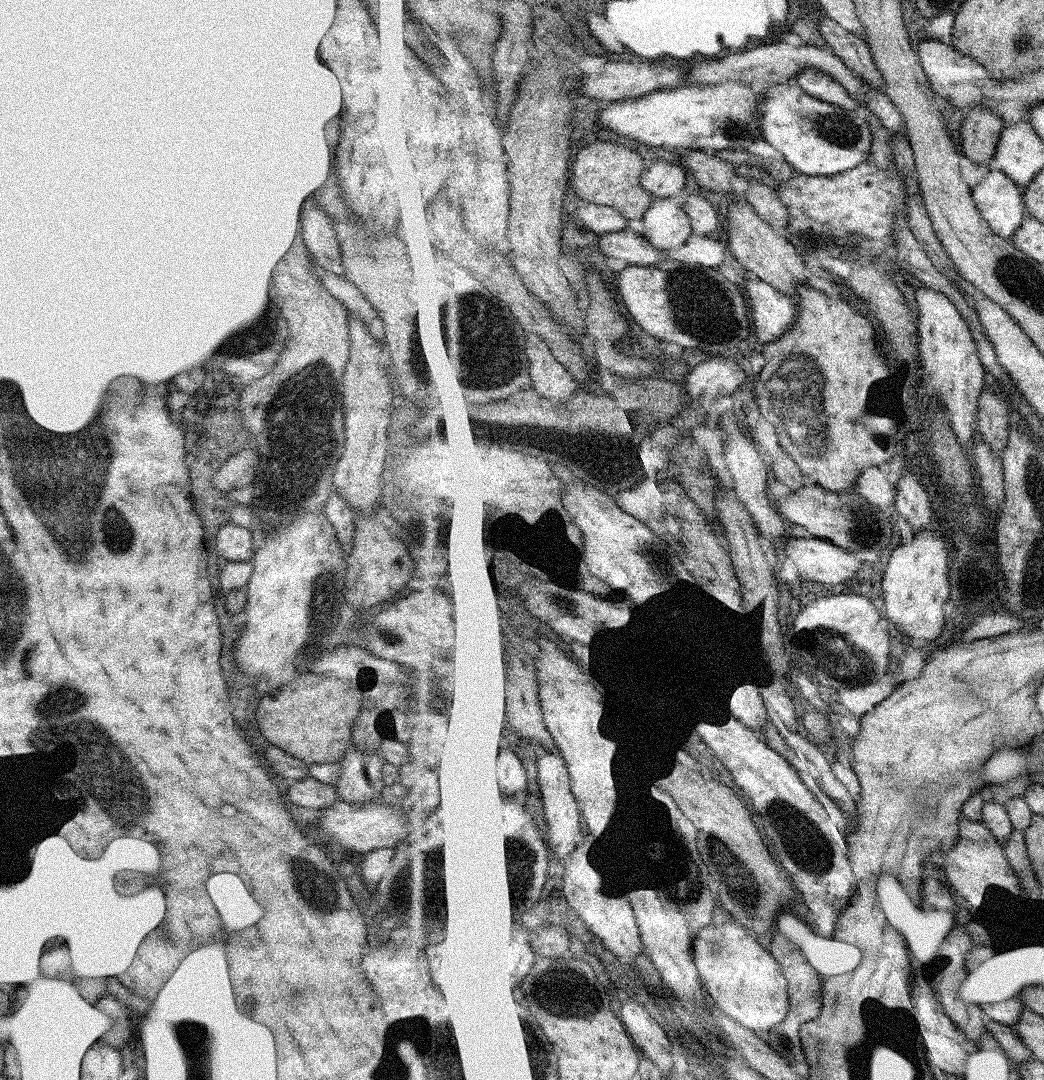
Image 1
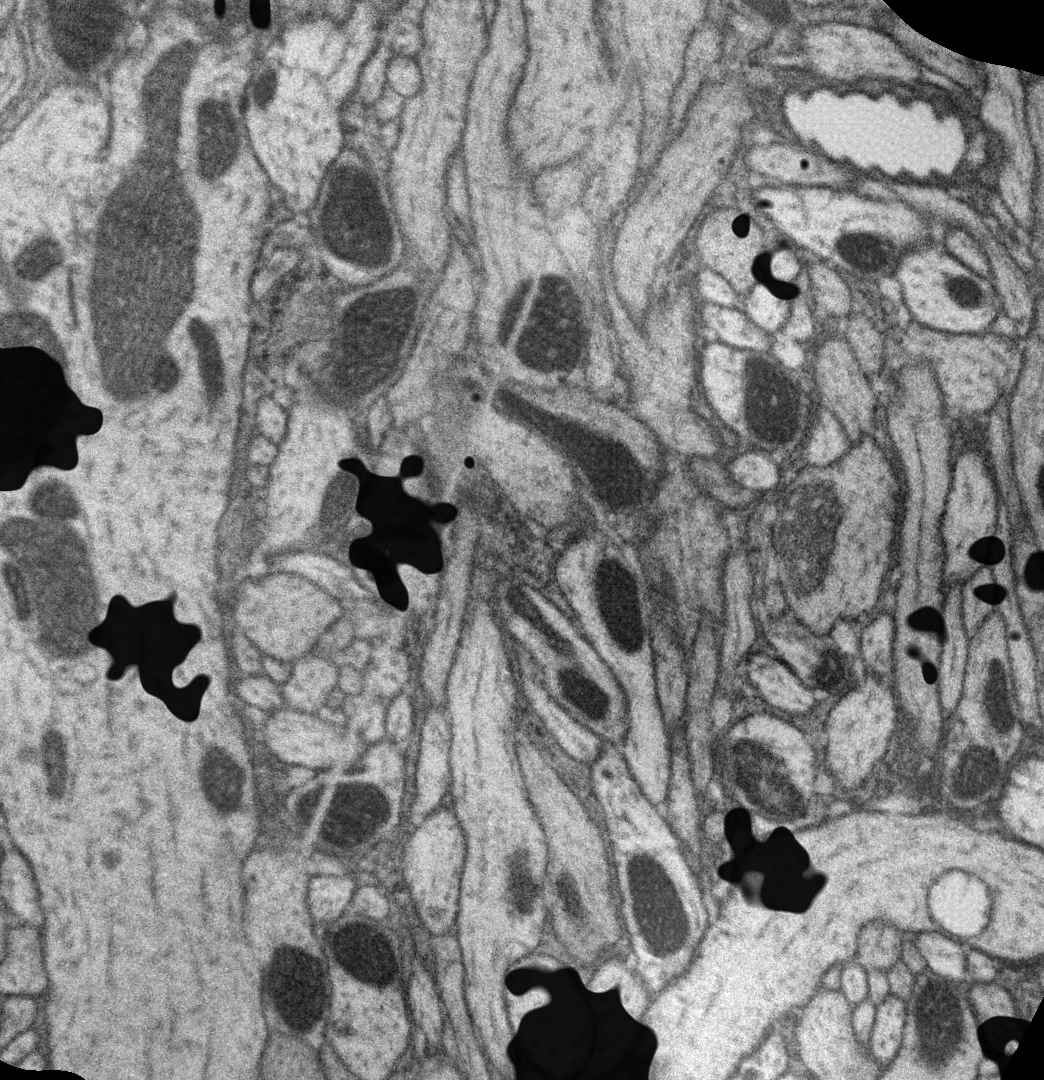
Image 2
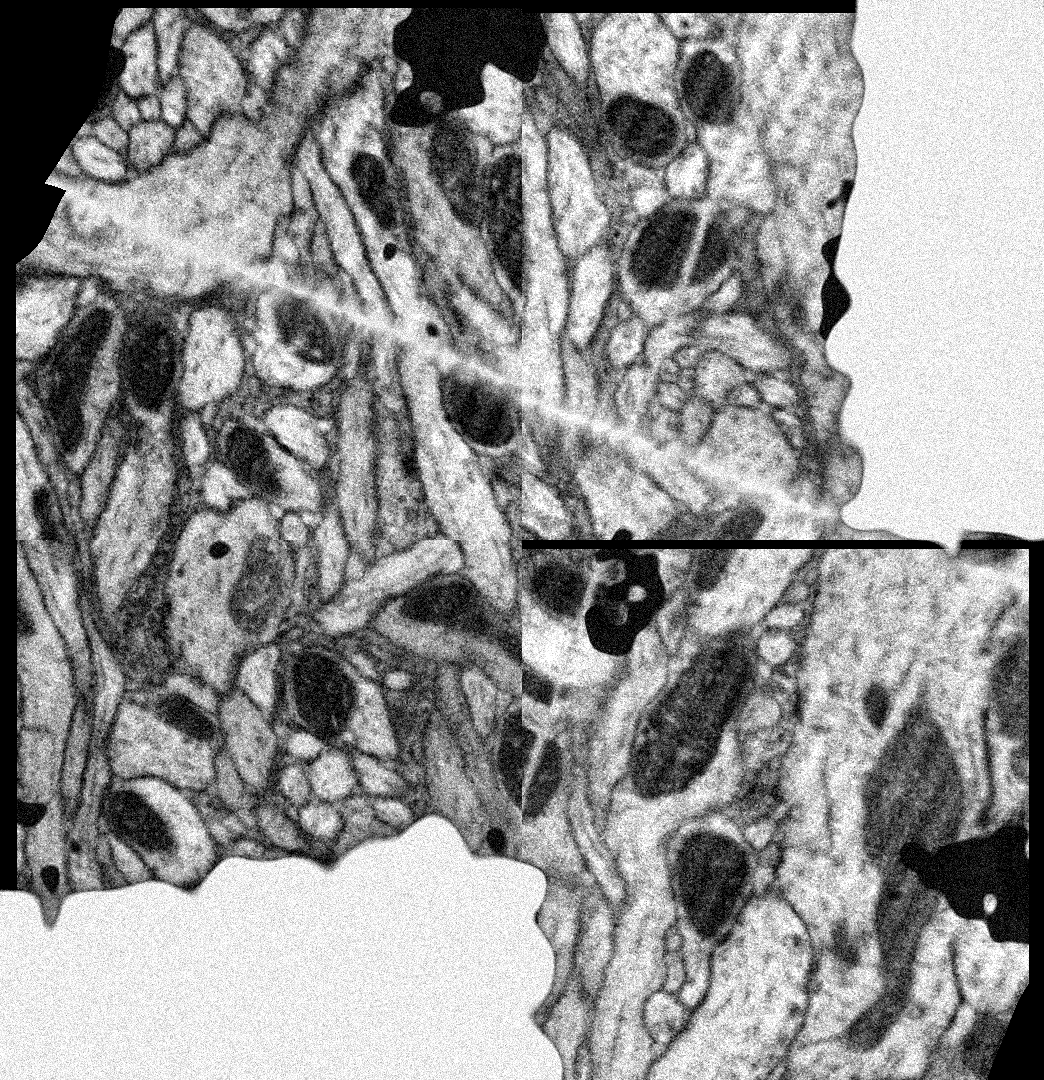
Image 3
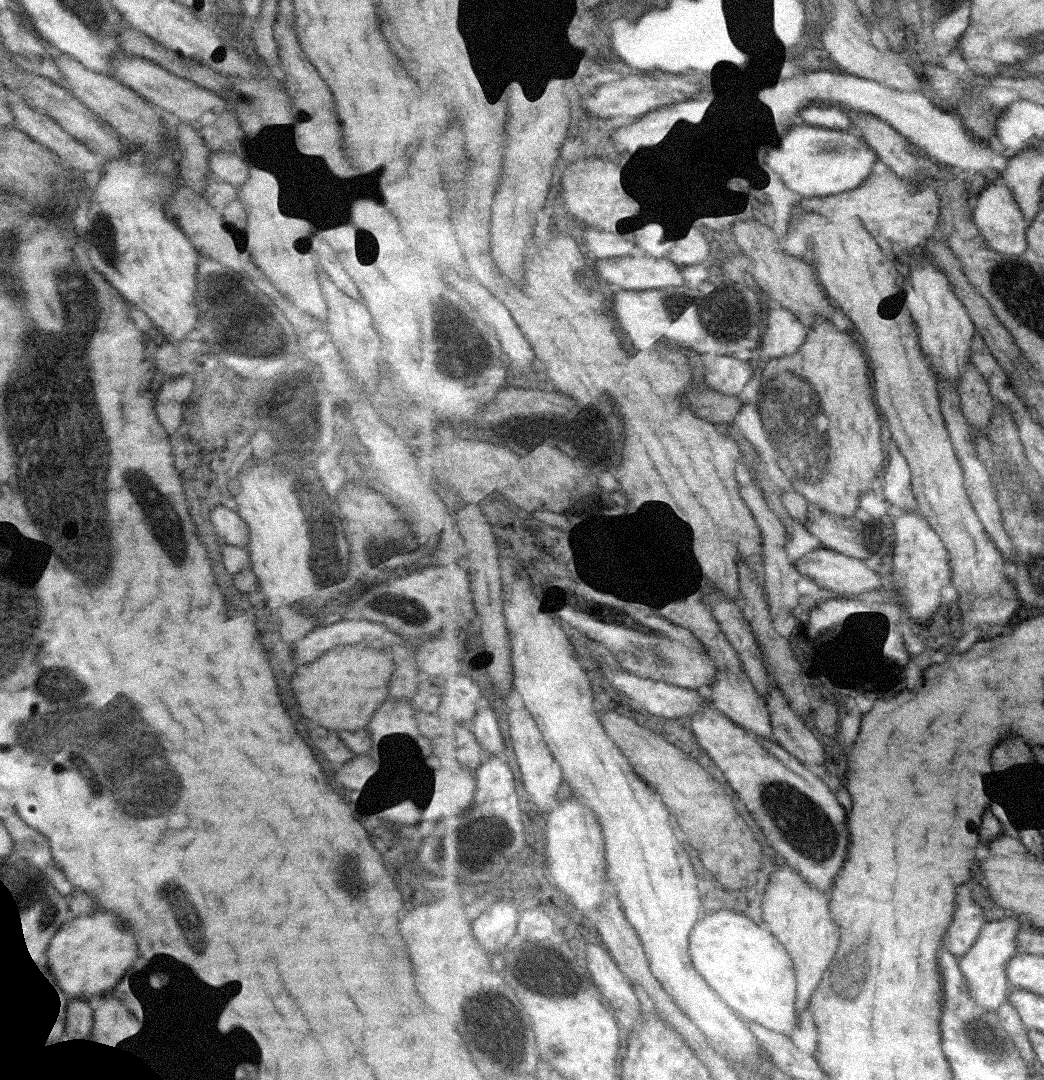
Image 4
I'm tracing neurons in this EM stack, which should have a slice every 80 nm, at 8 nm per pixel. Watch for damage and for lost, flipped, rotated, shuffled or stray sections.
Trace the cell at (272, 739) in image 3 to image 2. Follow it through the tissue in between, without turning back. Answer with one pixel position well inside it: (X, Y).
(840, 376)

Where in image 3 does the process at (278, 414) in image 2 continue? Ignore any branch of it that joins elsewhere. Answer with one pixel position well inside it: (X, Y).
(775, 647)

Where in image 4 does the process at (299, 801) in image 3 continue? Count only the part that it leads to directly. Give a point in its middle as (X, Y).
(692, 248)

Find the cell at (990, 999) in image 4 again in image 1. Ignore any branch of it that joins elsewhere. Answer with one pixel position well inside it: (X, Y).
(949, 977)

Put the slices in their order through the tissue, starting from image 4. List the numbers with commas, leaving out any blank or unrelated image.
4, 2, 1, 3

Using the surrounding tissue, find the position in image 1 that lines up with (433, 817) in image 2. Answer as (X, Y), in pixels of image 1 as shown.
(579, 840)

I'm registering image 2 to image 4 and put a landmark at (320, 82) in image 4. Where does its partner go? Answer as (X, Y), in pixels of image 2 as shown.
(523, 37)

